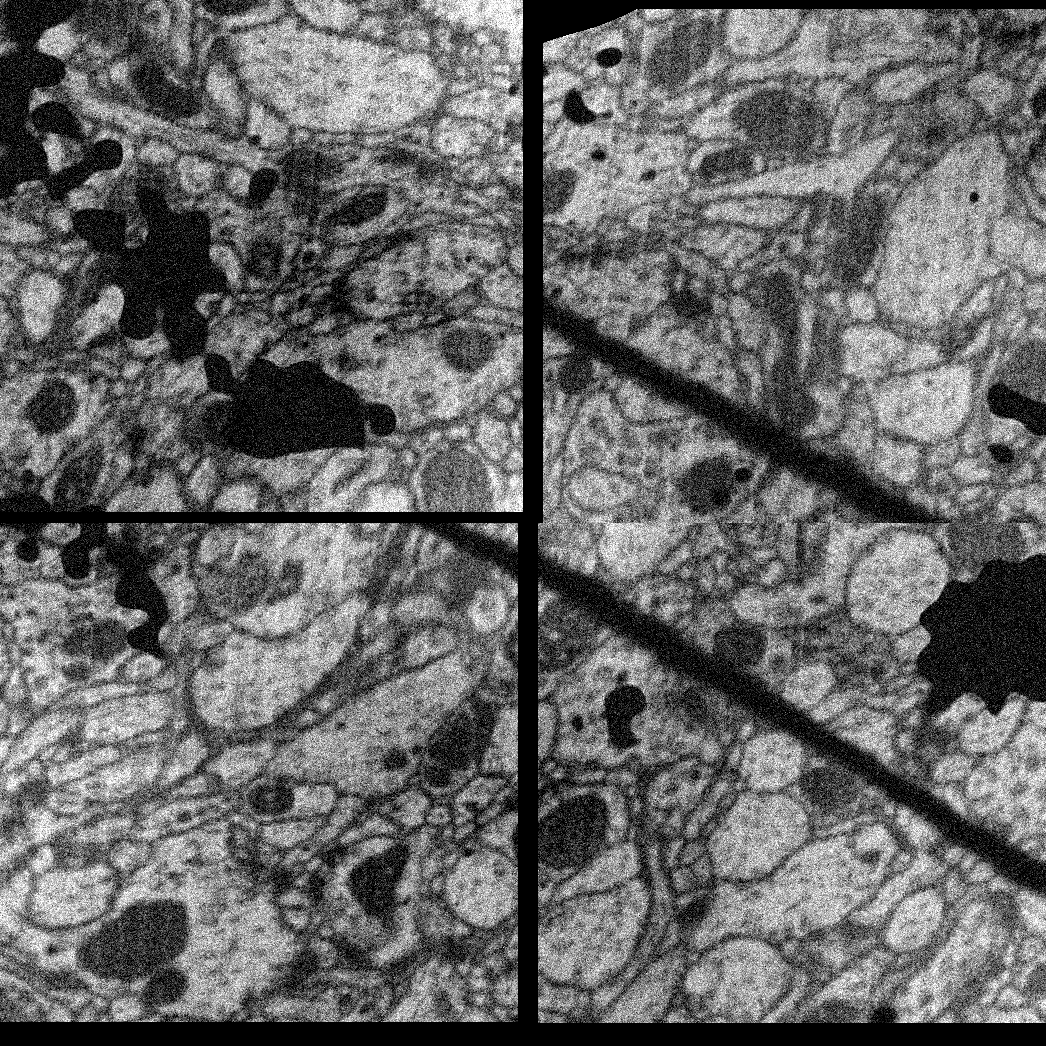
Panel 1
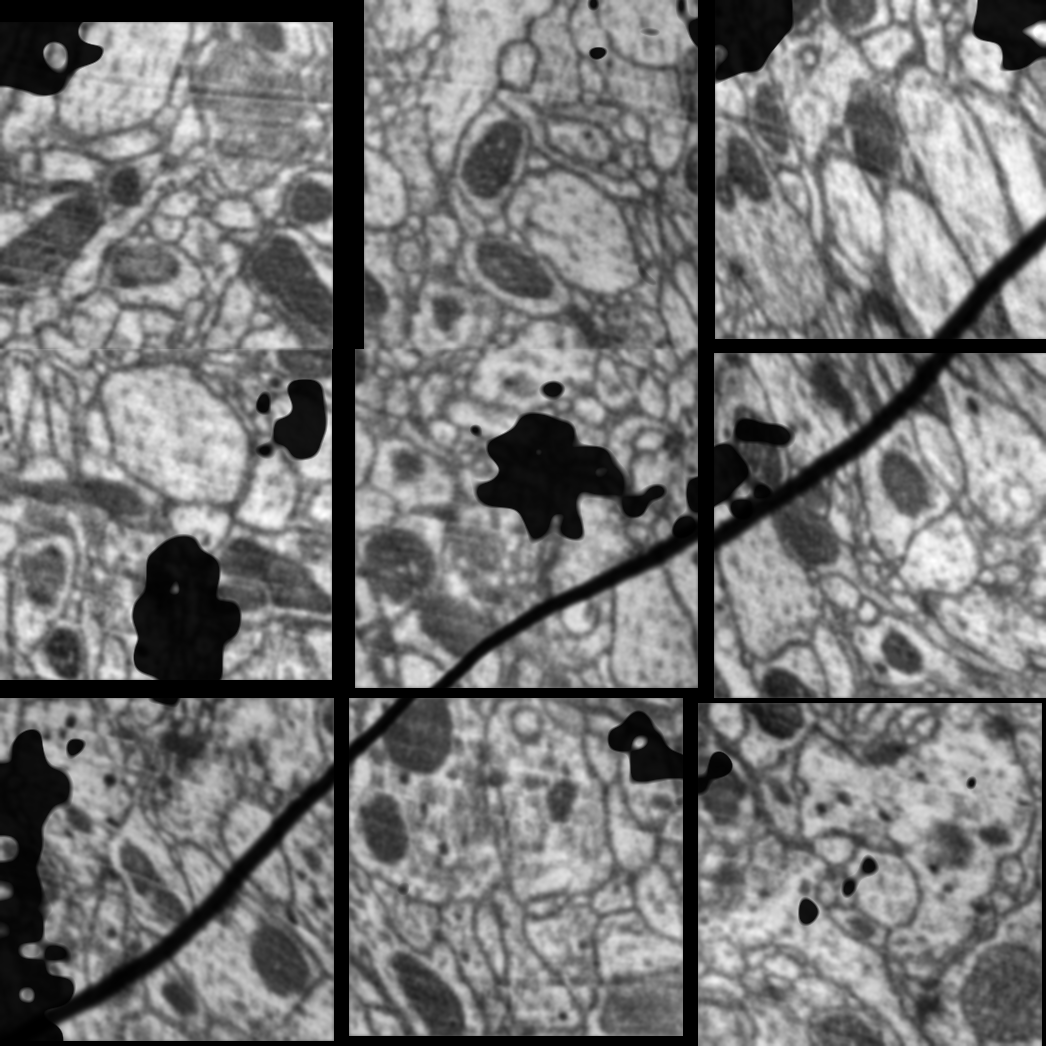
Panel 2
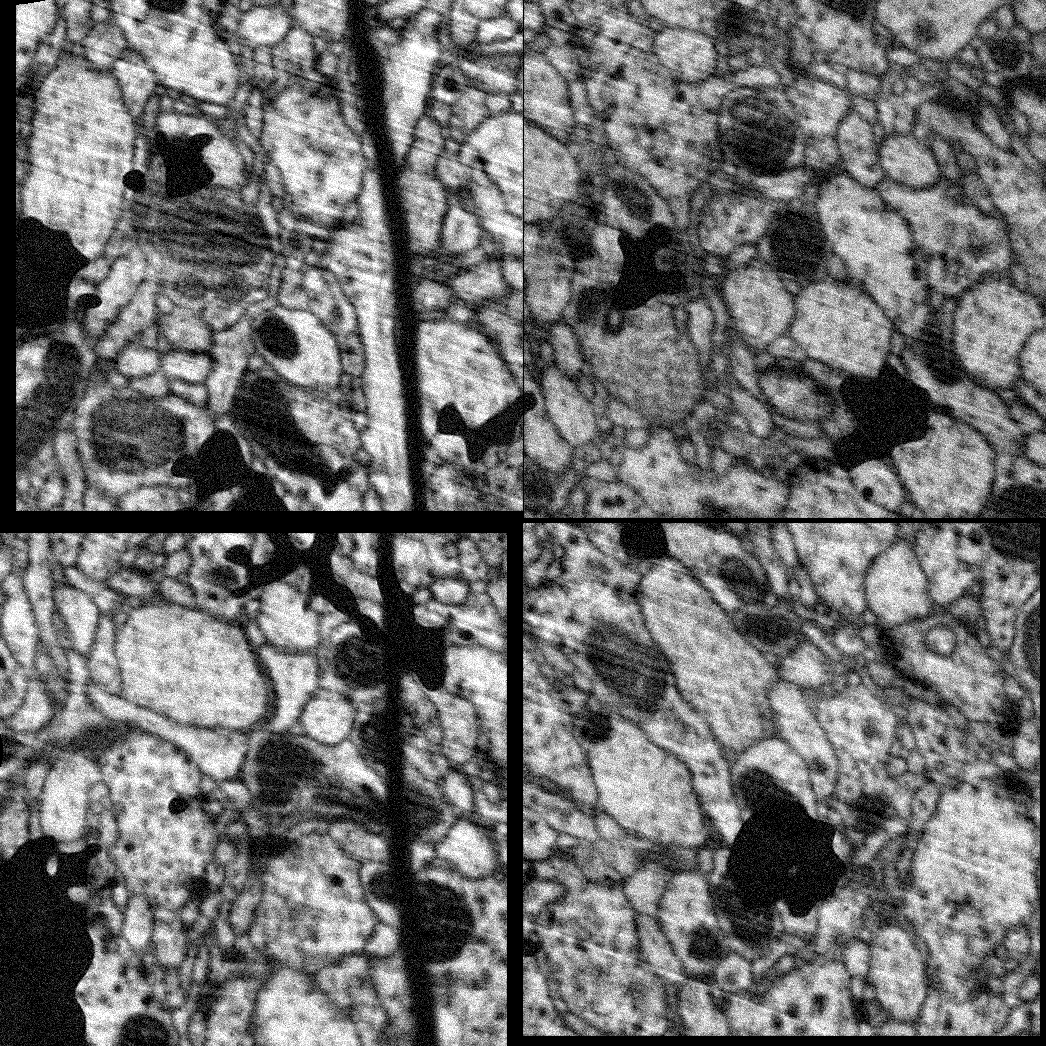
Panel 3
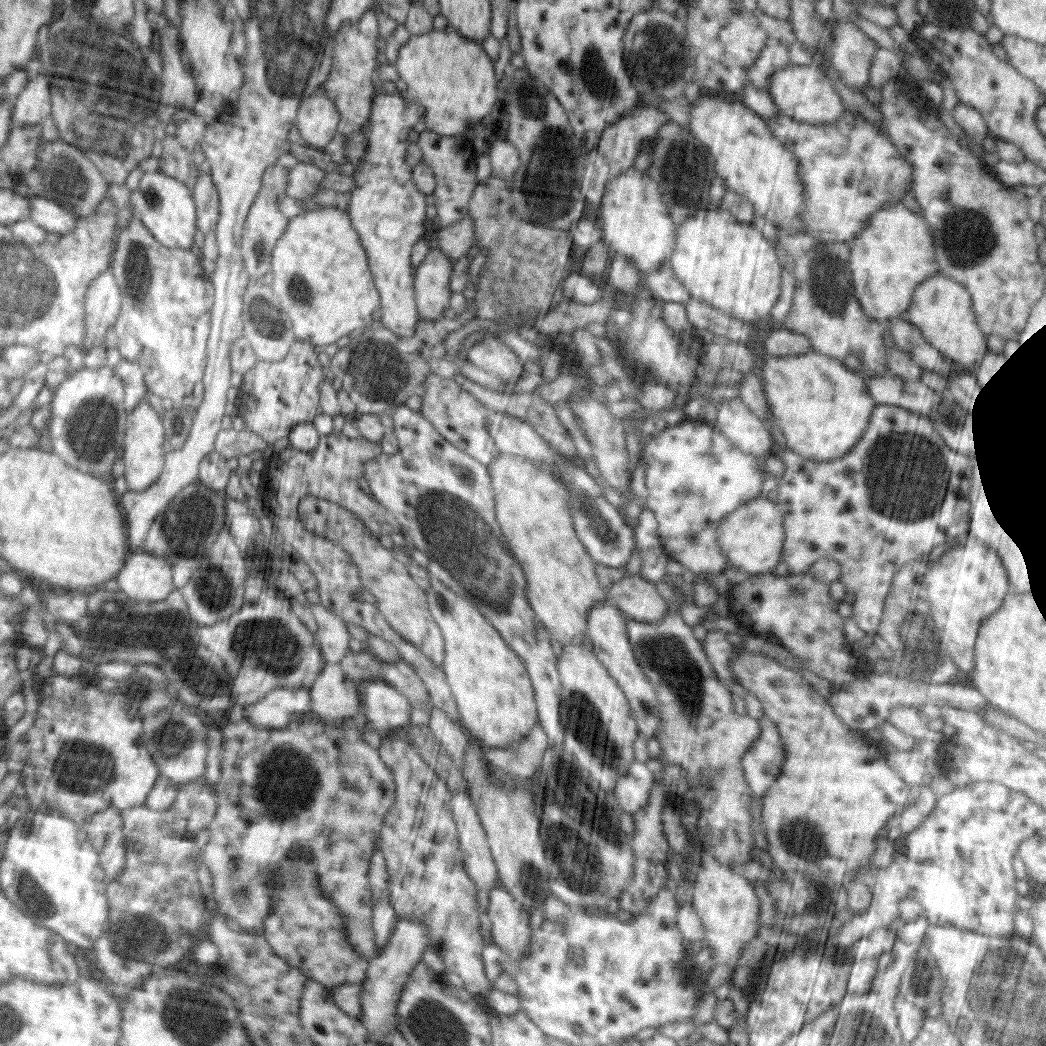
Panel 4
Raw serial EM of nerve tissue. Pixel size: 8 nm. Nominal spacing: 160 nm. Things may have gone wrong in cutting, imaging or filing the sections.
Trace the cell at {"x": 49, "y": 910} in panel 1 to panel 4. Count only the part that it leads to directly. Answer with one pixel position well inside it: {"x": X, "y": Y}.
{"x": 725, "y": 901}

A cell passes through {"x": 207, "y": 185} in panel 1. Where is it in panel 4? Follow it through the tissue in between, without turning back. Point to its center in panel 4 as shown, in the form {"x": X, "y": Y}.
{"x": 5, "y": 206}

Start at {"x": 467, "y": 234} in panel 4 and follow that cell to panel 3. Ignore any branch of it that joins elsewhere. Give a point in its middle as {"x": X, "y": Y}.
{"x": 568, "y": 356}

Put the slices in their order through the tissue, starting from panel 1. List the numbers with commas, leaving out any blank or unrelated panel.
1, 2, 3, 4

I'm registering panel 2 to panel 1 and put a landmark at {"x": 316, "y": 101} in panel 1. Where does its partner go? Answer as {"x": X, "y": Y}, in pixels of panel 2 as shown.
{"x": 140, "y": 92}

